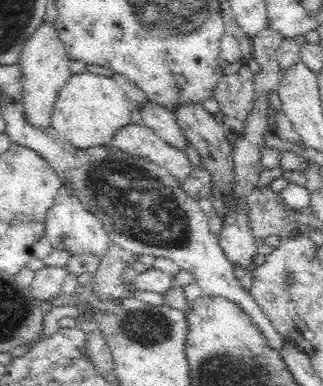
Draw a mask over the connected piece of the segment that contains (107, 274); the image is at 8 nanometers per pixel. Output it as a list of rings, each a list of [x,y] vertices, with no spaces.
[[[110,240],[92,279],[94,295],[117,299],[132,298],[134,290],[124,288],[121,275],[123,269],[130,266],[135,259],[136,256],[130,250],[123,249]]]

